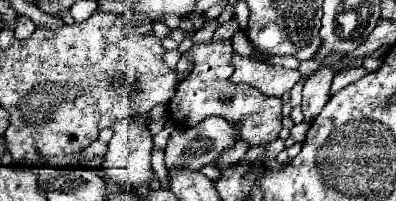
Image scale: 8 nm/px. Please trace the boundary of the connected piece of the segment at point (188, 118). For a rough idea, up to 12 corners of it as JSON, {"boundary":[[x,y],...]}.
{"boundary":[[231,42],[189,50],[193,70],[169,112],[179,126],[209,116],[261,146],[281,132],[281,98],[231,84]]}

